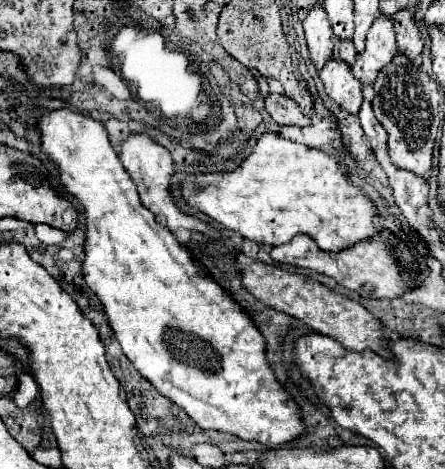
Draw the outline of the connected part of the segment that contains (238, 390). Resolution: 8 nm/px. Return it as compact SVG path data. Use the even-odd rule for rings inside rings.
M38 107L34 113L40 119L38 127L42 133L42 151L58 165L60 183L86 209L86 259L82 265L84 279L102 301L114 337L122 345L122 351L130 363L164 397L172 399L180 409L184 409L200 429L232 433L244 441L256 441L266 449L302 439L306 435L302 411L276 379L266 361L266 339L238 307L238 303L206 275L206 271L192 259L190 251L186 251L186 247L180 245L172 233L176 229L188 229L198 231L212 241L222 237L218 229L182 213L176 207L174 195L170 193L174 163L168 149L154 143L148 135L138 133L130 135L122 143L122 153L118 159L100 121L68 109L46 111ZM154 215L162 215L170 229L160 225Z

